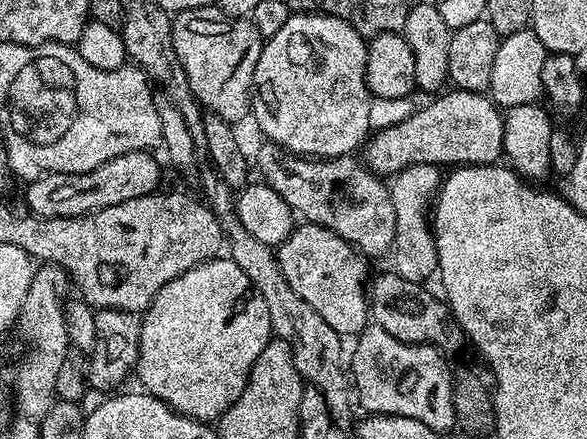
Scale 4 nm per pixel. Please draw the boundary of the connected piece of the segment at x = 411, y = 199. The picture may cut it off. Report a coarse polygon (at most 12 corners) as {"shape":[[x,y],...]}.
{"shape":[[434,165],[395,175],[389,269],[426,284],[438,274],[428,215],[441,186]]}

